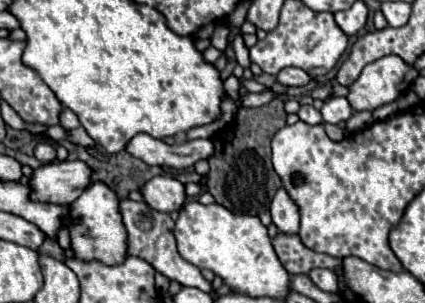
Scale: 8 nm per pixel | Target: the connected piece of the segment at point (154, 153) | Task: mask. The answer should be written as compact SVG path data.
M136 134L126 146L126 150L150 166L162 166L172 170L188 170L196 162L214 156L214 146L210 140L188 140L182 144L166 144L148 134Z

